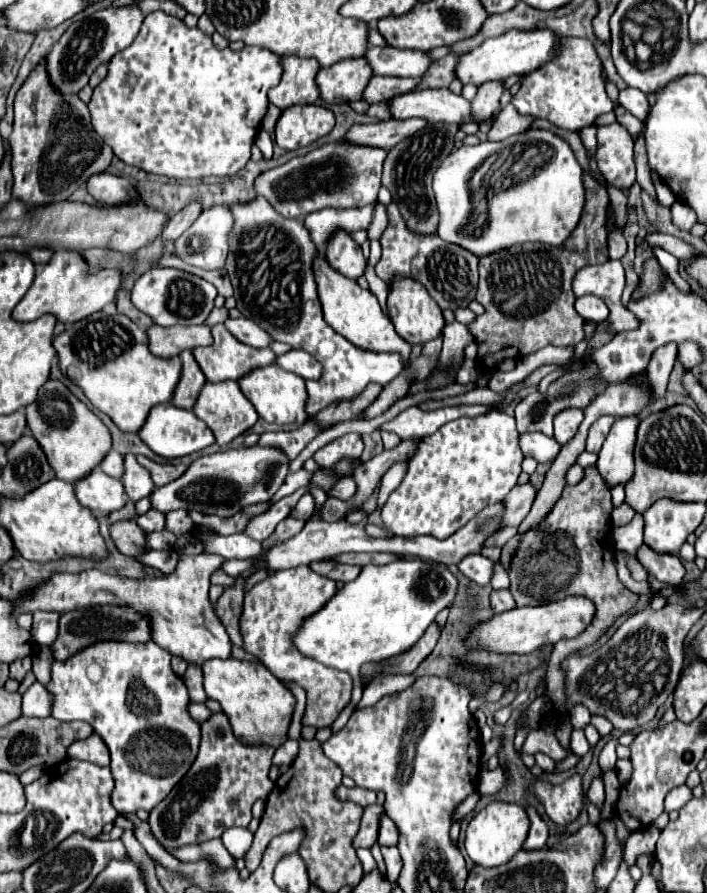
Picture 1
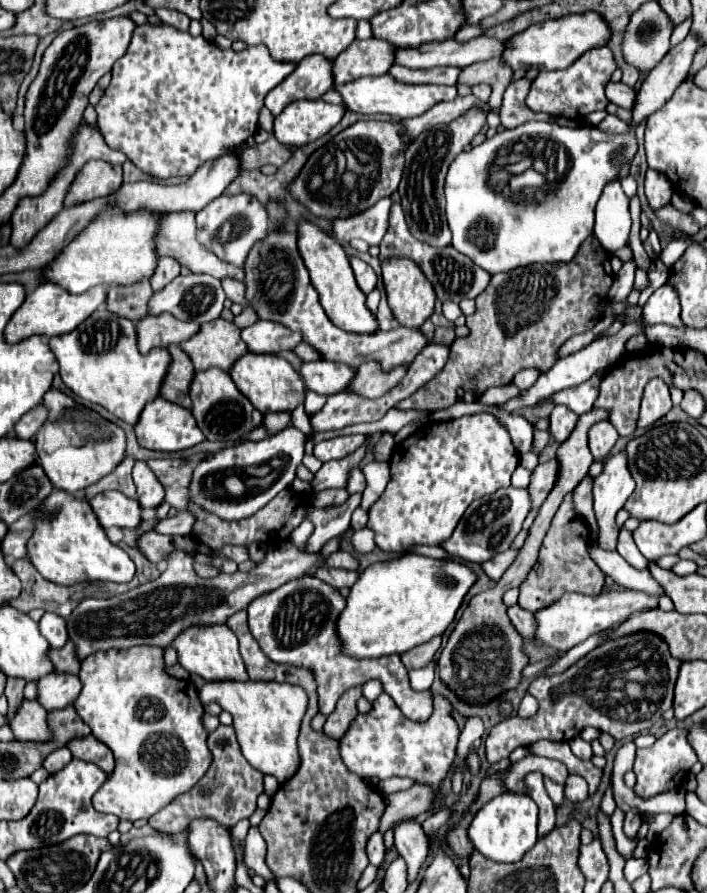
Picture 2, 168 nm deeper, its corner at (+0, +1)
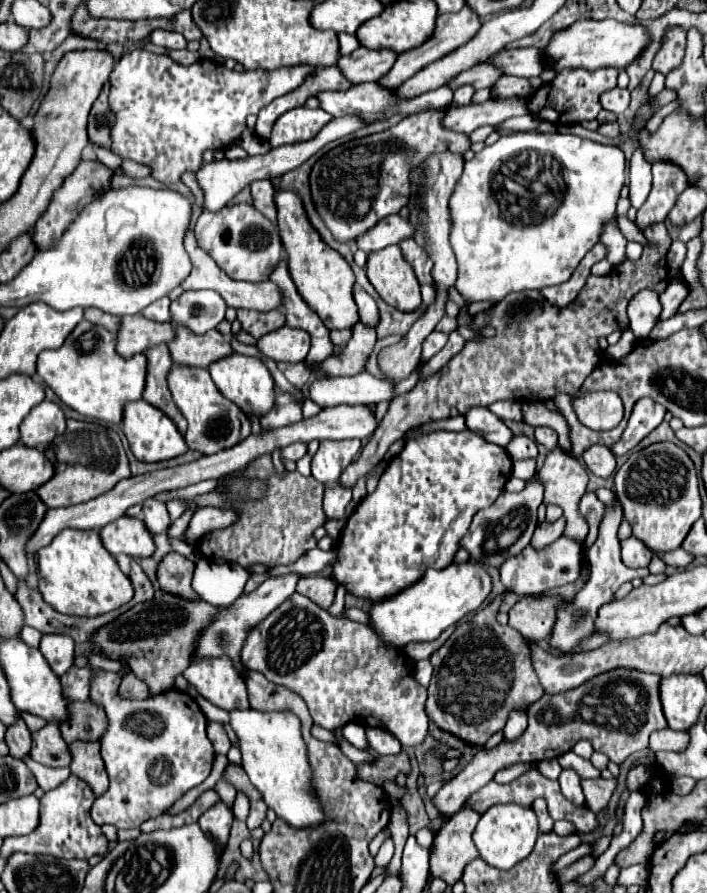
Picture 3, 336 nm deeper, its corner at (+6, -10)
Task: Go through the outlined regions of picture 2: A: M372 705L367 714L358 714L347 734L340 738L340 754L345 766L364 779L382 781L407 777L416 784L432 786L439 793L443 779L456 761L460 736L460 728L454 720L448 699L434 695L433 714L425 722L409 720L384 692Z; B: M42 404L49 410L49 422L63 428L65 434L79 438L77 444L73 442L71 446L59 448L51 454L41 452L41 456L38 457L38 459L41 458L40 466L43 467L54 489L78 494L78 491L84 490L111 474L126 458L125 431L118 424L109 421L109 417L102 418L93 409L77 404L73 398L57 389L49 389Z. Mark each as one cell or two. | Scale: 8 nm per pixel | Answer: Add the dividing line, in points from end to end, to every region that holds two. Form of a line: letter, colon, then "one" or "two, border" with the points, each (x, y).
A: one
B: one

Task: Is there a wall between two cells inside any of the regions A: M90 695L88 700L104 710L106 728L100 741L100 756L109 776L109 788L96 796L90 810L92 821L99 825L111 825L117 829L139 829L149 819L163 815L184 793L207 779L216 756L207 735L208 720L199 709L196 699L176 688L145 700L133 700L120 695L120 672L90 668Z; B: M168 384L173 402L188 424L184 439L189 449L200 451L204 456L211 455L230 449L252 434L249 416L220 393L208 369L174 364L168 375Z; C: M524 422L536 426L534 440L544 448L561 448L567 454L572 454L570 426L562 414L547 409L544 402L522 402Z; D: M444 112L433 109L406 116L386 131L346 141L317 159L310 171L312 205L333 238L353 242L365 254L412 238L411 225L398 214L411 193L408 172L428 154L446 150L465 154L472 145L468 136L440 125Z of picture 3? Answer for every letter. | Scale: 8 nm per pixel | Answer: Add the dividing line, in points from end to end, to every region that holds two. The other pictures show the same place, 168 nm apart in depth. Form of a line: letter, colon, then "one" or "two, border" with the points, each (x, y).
A: one
B: one
C: two, border (536, 426), (550, 426), (557, 434), (558, 445)
D: two, border (397, 214), (387, 214), (351, 241)

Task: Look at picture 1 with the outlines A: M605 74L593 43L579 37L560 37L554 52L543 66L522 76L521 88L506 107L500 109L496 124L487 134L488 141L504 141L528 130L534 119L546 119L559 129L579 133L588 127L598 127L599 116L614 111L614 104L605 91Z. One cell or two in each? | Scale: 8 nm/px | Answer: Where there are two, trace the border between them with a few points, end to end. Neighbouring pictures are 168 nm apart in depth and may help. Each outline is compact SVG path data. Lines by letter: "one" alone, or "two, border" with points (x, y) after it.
A: two, border (510, 103), (521, 114), (530, 115), (534, 118)

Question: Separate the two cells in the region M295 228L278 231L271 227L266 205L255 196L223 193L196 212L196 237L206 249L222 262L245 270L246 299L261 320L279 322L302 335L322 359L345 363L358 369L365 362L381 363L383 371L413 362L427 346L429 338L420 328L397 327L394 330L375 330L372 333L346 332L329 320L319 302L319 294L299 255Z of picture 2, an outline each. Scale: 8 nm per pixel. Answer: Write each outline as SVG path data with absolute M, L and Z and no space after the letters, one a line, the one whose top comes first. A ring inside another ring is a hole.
M223 193L209 202L202 210L196 212L197 240L222 262L238 267L245 265L252 246L262 242L271 228L266 205L261 204L255 196L247 193L235 195Z
M272 227L262 242L252 246L242 266L245 270L246 299L259 319L279 322L291 331L297 331L304 342L321 354L322 359L345 363L354 369L365 362L377 361L381 363L383 371L389 371L394 366L413 362L430 344L420 328L397 327L389 331L378 329L372 333L346 332L337 328L325 314L319 294L311 284L307 267L299 255L297 236L293 227L280 231Z

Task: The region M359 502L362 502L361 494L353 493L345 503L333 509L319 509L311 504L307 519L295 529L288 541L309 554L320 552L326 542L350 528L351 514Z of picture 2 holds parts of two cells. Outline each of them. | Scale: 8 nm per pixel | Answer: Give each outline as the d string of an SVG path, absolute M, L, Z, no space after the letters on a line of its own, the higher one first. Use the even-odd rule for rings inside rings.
M353 493L345 503L333 509L319 509L311 504L307 519L313 522L314 532L305 545L300 546L300 550L315 554L322 550L326 542L346 532L350 528L351 514L359 502L362 502L361 494Z
M305 519L299 527L295 529L295 531L290 535L289 542L295 546L305 545L305 542L311 537L311 534L314 532L313 522L309 521L309 519Z

